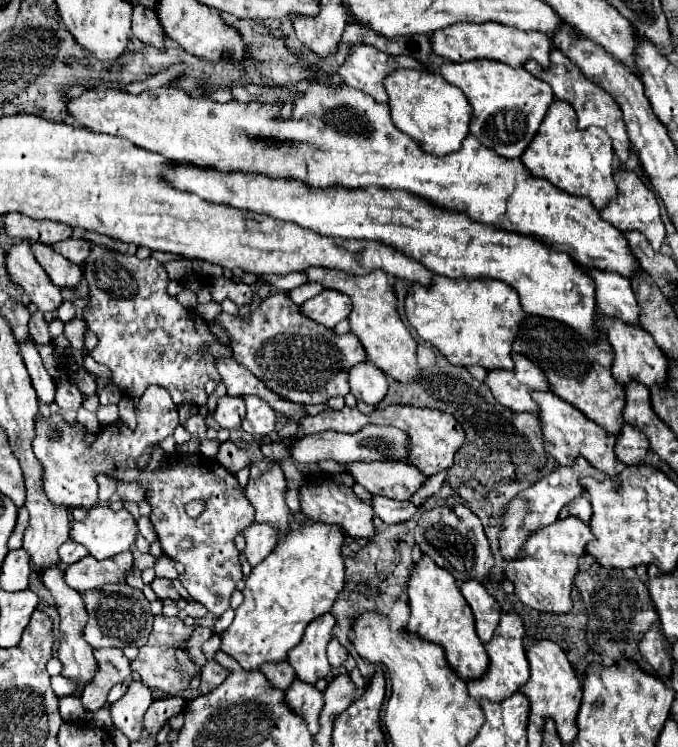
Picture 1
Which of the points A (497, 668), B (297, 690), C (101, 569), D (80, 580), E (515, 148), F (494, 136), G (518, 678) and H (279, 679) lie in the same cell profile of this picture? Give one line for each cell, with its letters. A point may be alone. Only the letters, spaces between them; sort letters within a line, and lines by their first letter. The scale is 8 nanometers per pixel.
A G
B
C D
E F
H

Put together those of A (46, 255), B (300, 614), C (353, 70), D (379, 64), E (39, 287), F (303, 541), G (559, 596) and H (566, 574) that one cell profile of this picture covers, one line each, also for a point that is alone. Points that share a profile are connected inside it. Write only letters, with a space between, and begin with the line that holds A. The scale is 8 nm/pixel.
A
B F
C D
E
G H

